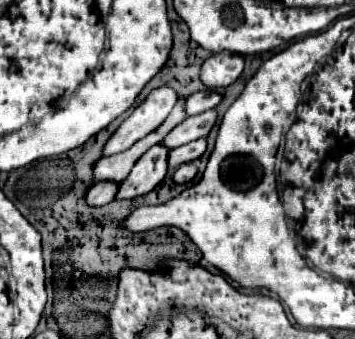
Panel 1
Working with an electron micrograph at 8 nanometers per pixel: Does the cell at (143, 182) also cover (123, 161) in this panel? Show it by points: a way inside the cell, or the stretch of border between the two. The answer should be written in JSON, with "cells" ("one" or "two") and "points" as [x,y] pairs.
{"cells":"two","points":[[121,183],[130,175],[136,162],[150,148],[153,148],[156,144],[163,143]]}

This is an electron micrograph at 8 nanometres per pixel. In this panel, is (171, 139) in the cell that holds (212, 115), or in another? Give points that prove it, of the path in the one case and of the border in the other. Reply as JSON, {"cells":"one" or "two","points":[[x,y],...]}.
{"cells":"one","points":[[179,131]]}

